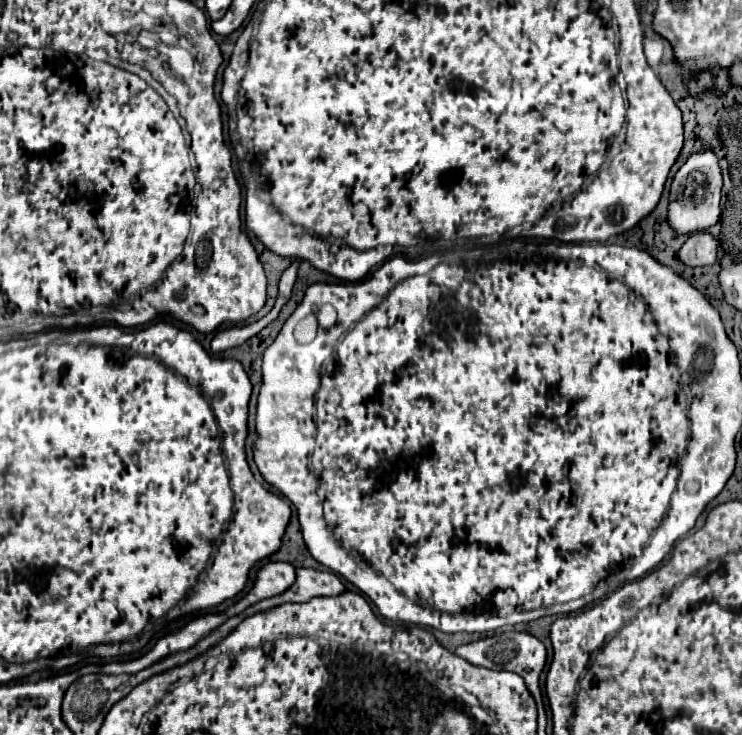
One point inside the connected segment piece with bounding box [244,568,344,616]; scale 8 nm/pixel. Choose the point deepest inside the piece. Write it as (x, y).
(308, 583)

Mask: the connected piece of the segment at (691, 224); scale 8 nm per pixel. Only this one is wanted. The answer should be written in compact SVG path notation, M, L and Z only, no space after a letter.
M700 152L688 158L688 162L676 172L670 186L670 202L668 202L668 224L676 234L692 234L702 232L714 226L720 220L720 188L722 176L720 166L716 164L716 156L712 152Z

